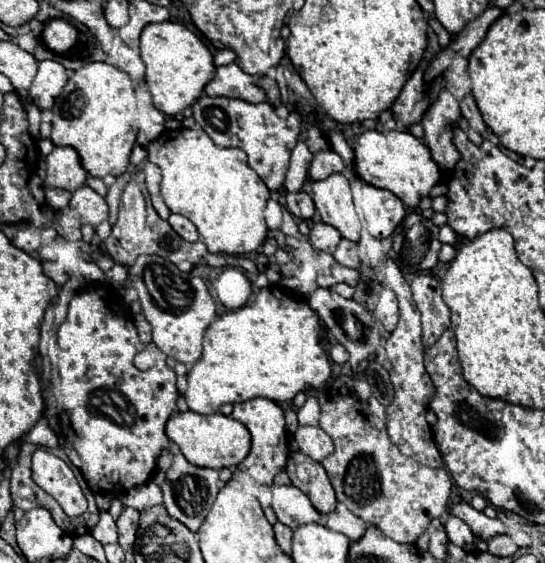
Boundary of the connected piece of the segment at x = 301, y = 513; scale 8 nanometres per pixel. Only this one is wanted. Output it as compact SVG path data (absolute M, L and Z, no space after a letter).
M290 484L272 486L272 504L270 506L276 512L278 522L282 522L284 526L290 526L292 530L302 524L316 522L320 518L316 508L310 504L308 496Z

